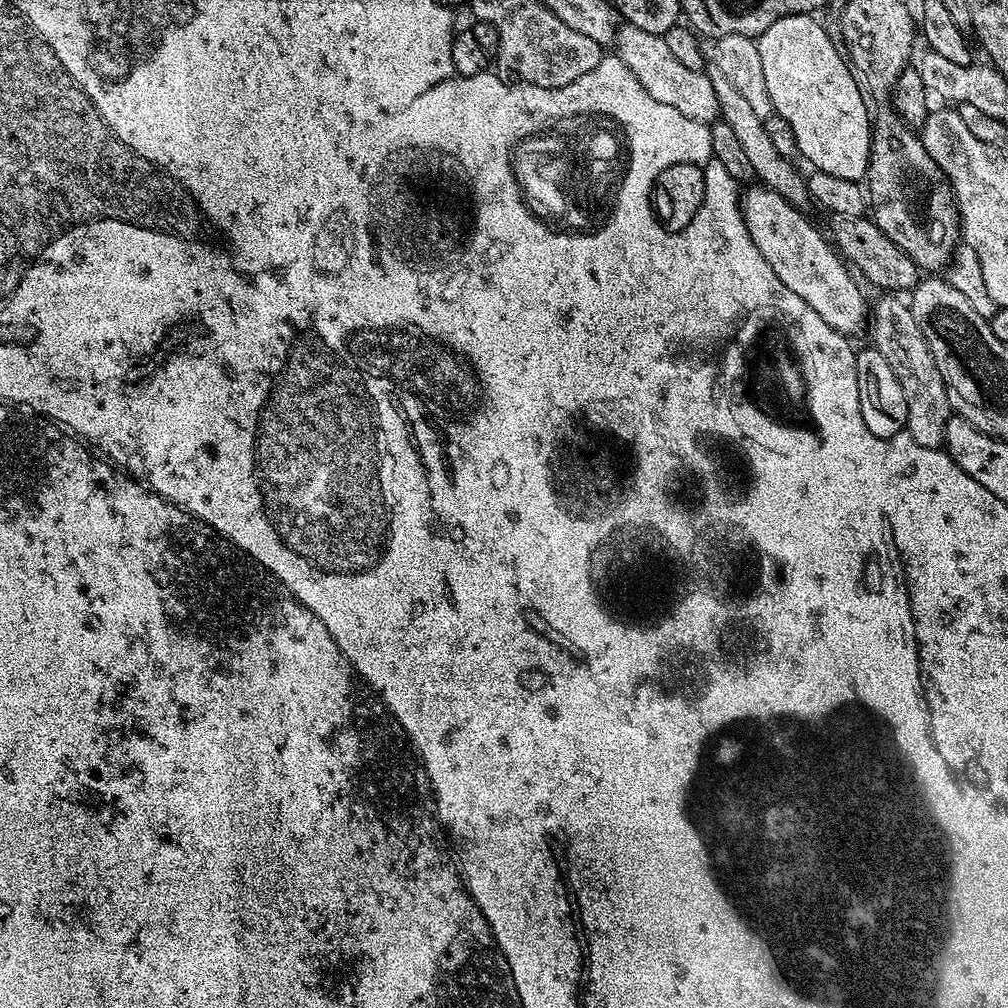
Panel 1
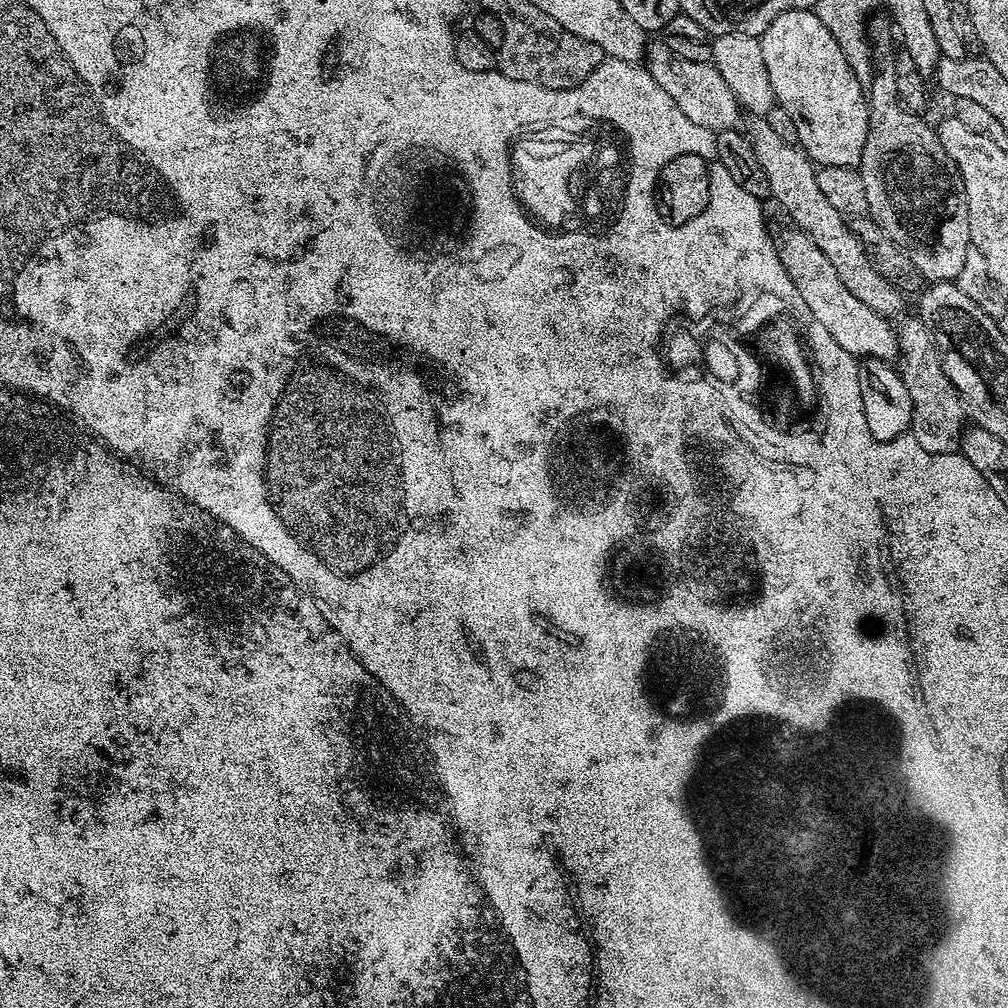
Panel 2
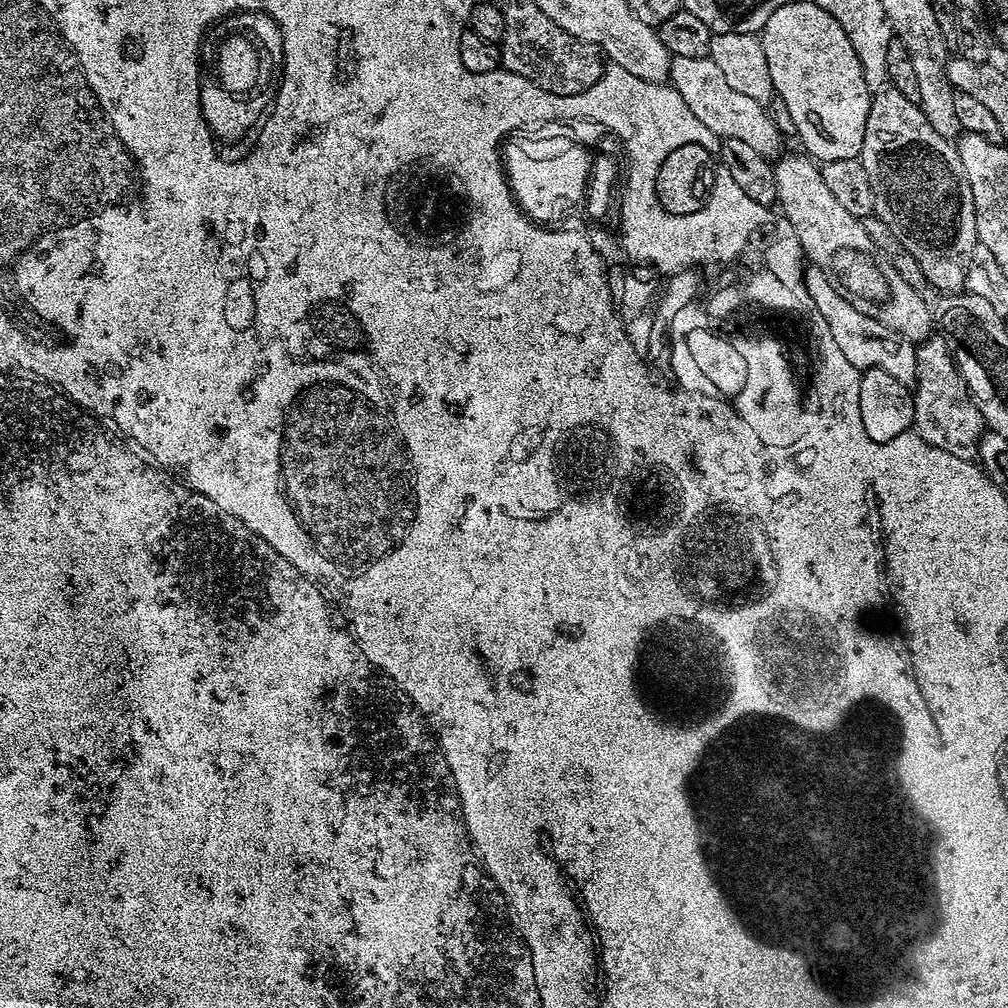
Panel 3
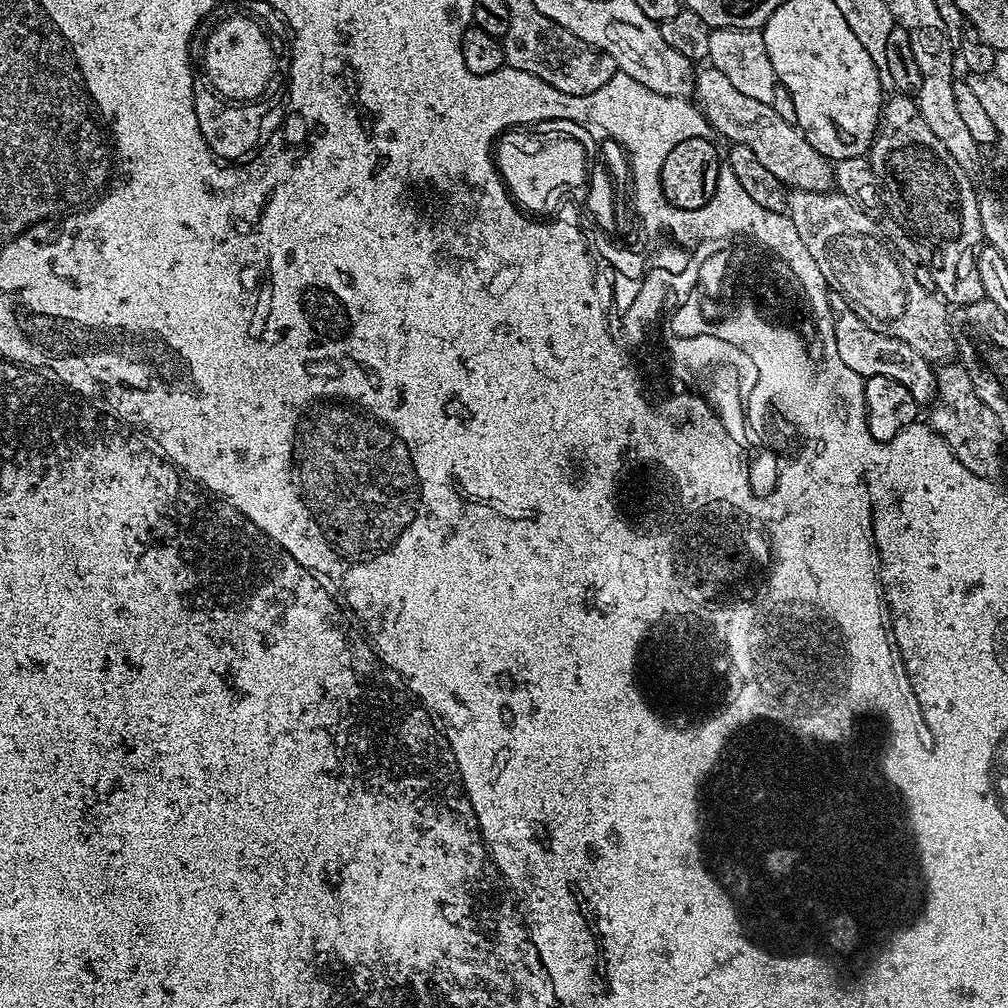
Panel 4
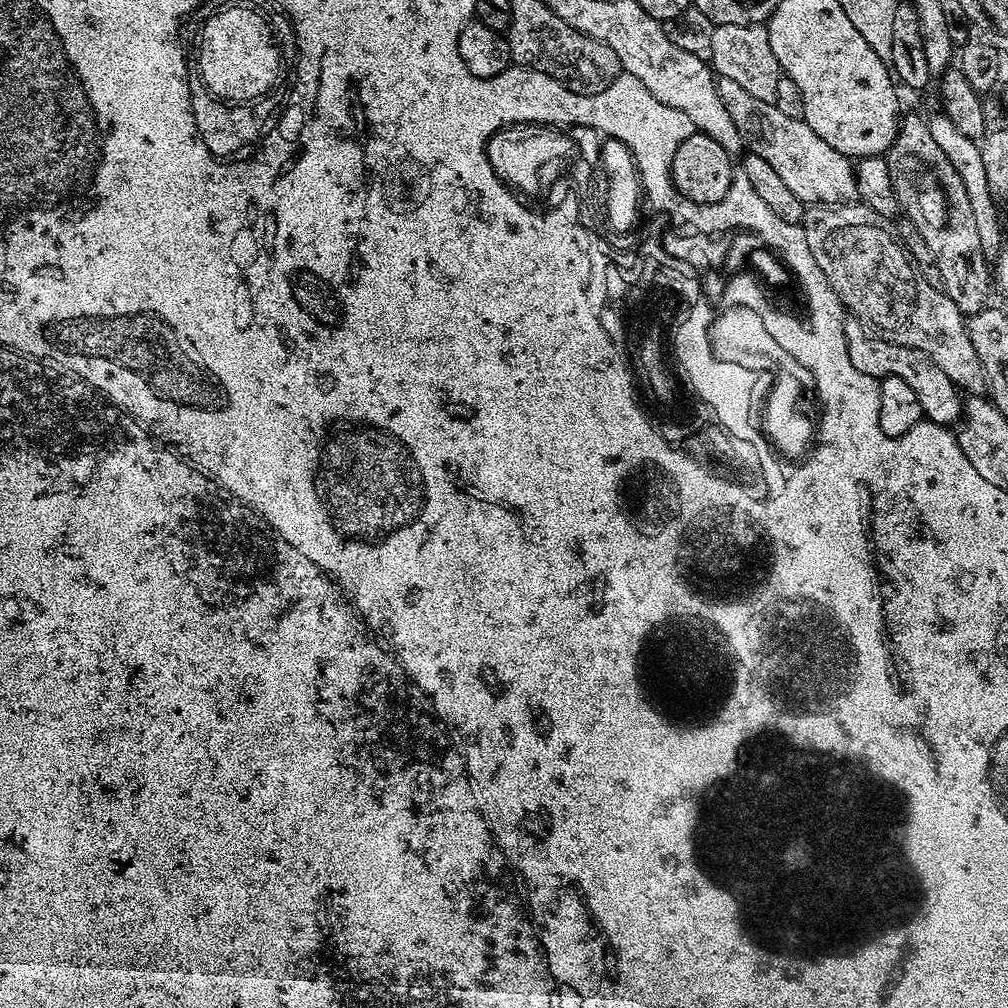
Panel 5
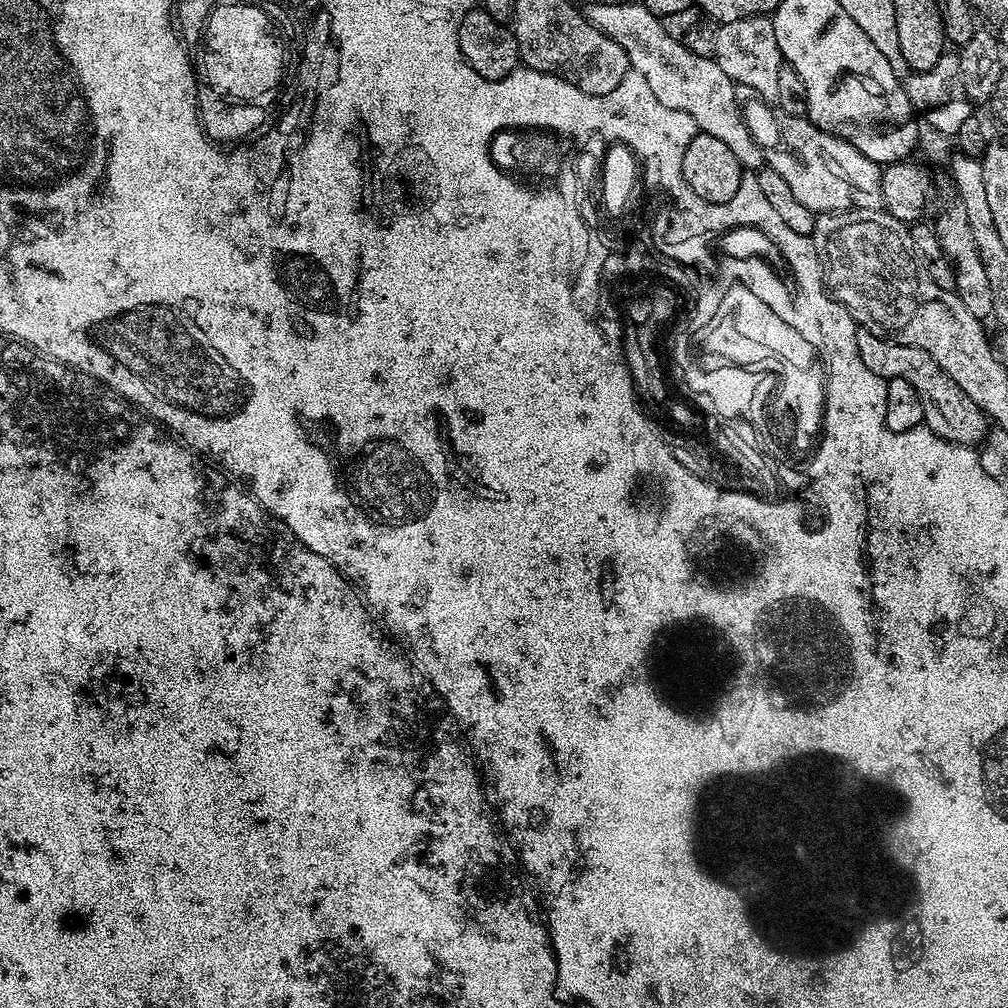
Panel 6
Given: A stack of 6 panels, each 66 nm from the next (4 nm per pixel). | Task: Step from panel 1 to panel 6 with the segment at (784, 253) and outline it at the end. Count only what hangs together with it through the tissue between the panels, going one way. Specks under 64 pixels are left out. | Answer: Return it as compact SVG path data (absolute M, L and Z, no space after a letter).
M860 330L856 334L856 345L862 362L874 376L881 378L906 378L918 390L918 398L924 400L924 424L931 432L938 434L943 440L955 444L976 446L983 441L990 431L990 421L983 410L926 354L926 350L914 346L902 346L889 340L878 338L874 334Z

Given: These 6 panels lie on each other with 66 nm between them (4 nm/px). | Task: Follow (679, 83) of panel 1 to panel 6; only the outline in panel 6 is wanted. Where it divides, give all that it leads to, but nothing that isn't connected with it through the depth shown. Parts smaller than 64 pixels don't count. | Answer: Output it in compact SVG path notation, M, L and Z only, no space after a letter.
M752 98L749 104L745 103L742 111L748 133L764 151L765 165L774 169L789 184L794 198L798 198L798 202L802 202L802 206L806 206L814 214L847 212L849 208L874 208L881 203L881 165L866 158L857 148L850 146L850 142L822 131L818 125L803 116L791 116L779 111L771 103L759 98Z

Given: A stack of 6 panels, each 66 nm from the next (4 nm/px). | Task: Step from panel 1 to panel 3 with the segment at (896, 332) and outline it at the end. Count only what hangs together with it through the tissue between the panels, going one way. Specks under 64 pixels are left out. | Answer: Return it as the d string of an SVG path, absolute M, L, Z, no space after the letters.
M929 338L916 350L916 383L914 385L914 430L930 446L938 446L938 450L946 450L946 454L954 454L954 458L975 461L978 456L978 445L986 431L986 425L978 406L968 392L966 382L948 351L947 344L940 338Z

